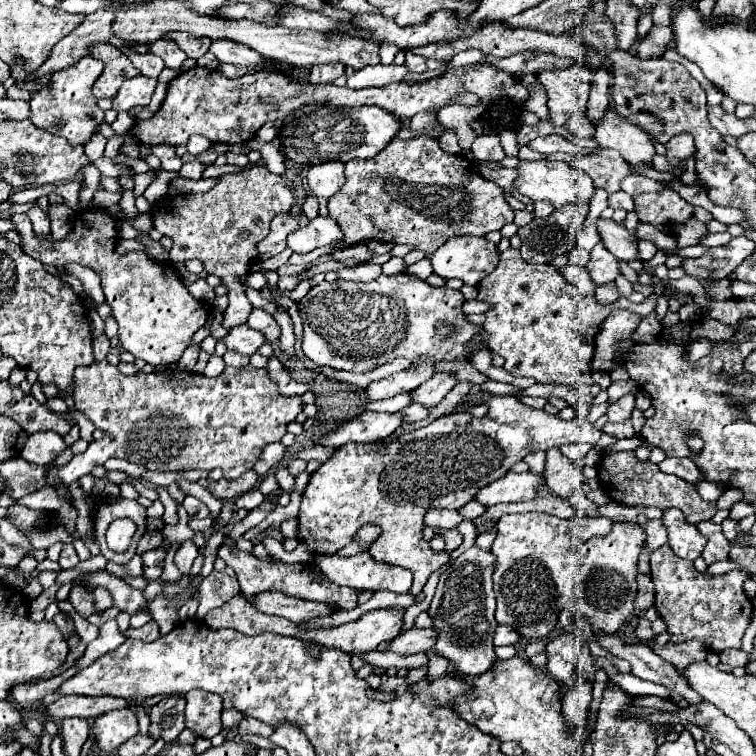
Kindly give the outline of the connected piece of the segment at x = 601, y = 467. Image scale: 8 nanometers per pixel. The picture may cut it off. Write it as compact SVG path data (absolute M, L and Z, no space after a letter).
M616 451L616 453L604 453L598 461L598 479L602 491L616 503L622 505L642 505L642 507L660 507L660 509L682 509L686 513L686 521L692 525L698 525L700 521L712 519L712 515L718 511L716 501L704 501L696 487L692 483L686 483L684 479L678 479L676 475L662 473L658 465L650 461L638 461L634 453L630 451Z

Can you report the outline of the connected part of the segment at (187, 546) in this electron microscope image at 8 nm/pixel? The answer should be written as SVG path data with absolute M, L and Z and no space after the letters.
M184 541L182 547L176 553L176 567L180 569L182 575L190 575L190 567L194 563L194 559L198 557L198 547L192 541Z

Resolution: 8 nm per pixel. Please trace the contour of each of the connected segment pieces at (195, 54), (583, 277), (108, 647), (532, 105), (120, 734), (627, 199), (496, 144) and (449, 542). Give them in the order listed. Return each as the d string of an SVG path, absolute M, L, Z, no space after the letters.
M172 32L166 35L168 39L175 41L180 48L187 53L189 58L197 60L203 56L211 45L211 40L206 37L196 37L186 32Z
M564 265L564 267L560 267L558 269L570 283L574 283L576 287L580 287L582 291L586 291L586 293L594 293L594 285L590 283L590 277L586 275L586 271L582 269L582 267L574 267L574 265Z
M114 619L102 623L102 625L100 625L100 635L86 647L84 657L76 663L78 669L88 667L92 661L96 661L98 657L102 657L104 653L114 651L114 649L120 647L124 641L126 641L126 637L120 633L120 629L118 629L118 625L116 625Z
M536 83L525 102L525 110L533 112L542 121L549 121L549 110L547 107L547 94L541 83Z
M118 709L102 713L92 723L94 745L102 751L114 751L124 741L138 733L138 719L134 709Z
M618 191L618 193L612 193L608 197L608 205L612 209L624 209L624 211L634 211L634 201L632 201L632 195L624 193L624 191Z
M482 133L472 143L472 155L478 161L500 161L506 157L496 133Z
M452 529L452 531L444 531L445 541L445 550L451 552L458 548L458 545L462 543L462 535L460 535L460 531L456 531L456 529Z

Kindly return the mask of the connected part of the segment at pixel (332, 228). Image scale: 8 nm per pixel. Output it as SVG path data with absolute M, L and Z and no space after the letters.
M318 215L308 223L308 227L294 231L294 235L288 239L288 247L294 253L310 253L318 247L332 247L332 251L346 249L344 233L330 215Z

